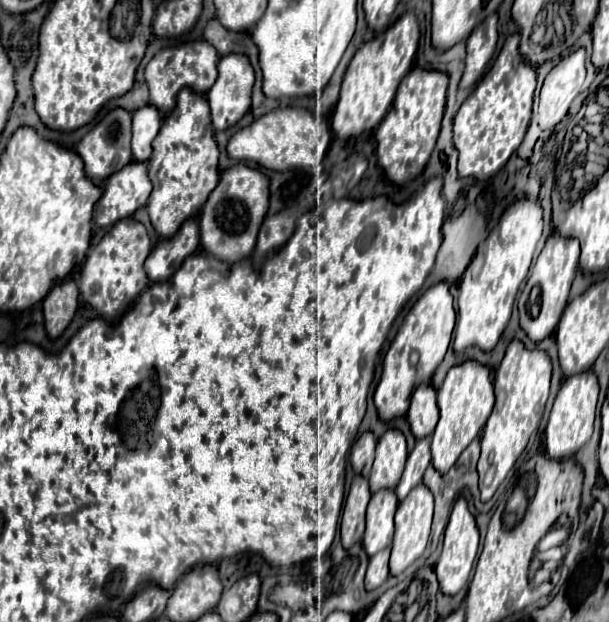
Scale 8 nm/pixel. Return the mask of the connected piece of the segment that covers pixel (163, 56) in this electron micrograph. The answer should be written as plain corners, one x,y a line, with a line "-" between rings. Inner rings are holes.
205,40
187,42
177,48
161,50
145,68
145,80
149,86
149,100
161,114
169,114
175,108
175,100
181,88
189,88
195,94
205,94
217,80
217,62
219,56
211,44

